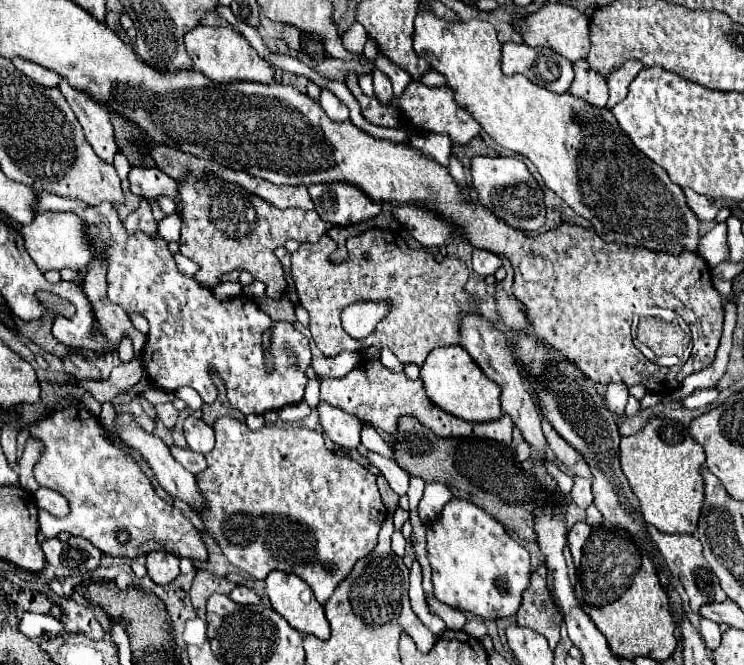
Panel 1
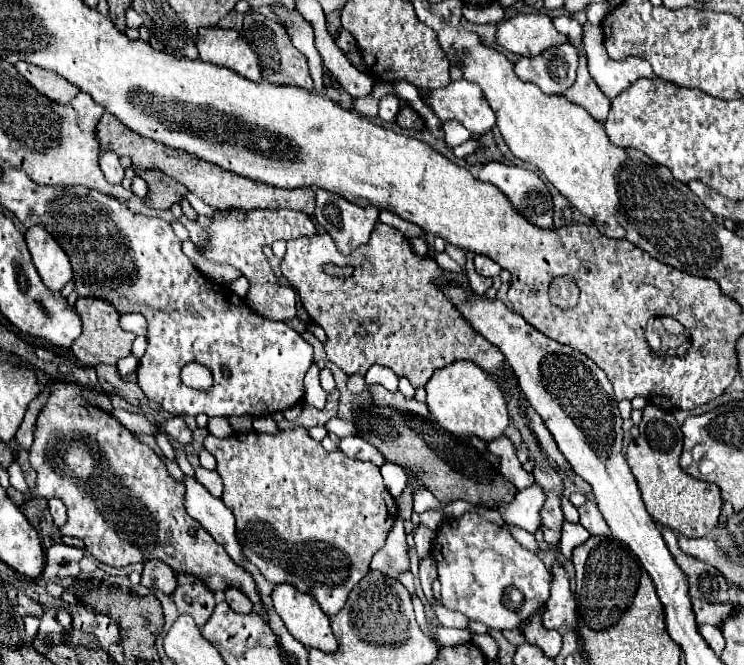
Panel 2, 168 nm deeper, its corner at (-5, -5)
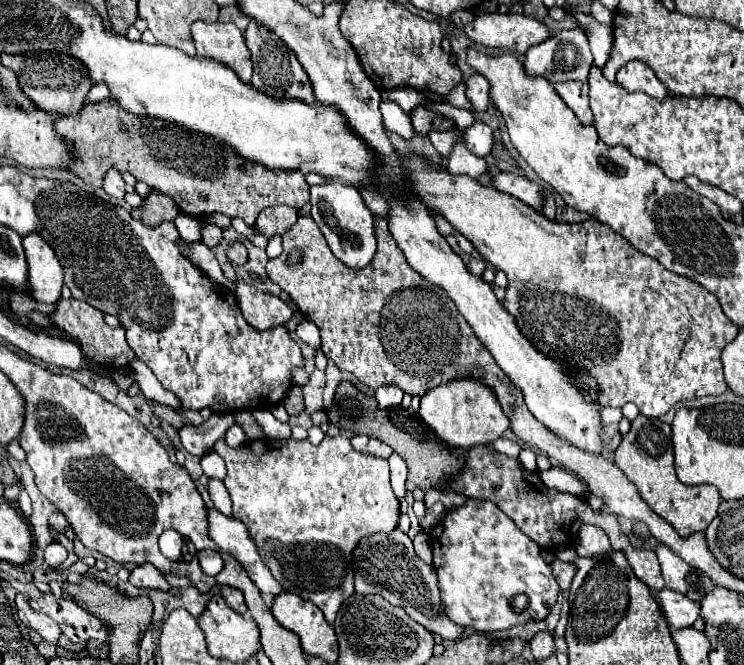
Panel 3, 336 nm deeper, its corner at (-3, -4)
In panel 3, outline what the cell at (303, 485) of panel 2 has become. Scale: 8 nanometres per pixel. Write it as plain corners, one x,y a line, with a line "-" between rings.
325,436
317,446
309,440
263,438
249,442
249,446
229,448
225,440
217,440
213,450
227,464
227,478
223,482
233,500
233,518
247,526
271,574
279,578
281,586
285,586
283,590
319,606
325,620
333,624
341,604
355,590
351,570
351,550
355,542
367,534
391,532
399,522
399,500
389,484
387,460
357,452
347,436

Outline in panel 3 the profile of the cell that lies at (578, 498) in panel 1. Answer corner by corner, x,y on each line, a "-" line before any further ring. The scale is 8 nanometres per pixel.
583,526
583,530
579,530
579,540
577,540
575,552
579,556
591,558
591,556
609,554
611,546
607,542
607,536
597,526

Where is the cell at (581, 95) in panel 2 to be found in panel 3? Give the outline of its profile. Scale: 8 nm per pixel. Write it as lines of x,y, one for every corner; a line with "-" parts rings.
561,82
555,84
555,90
575,112
581,124
593,124
593,114
589,108
589,86
585,82

